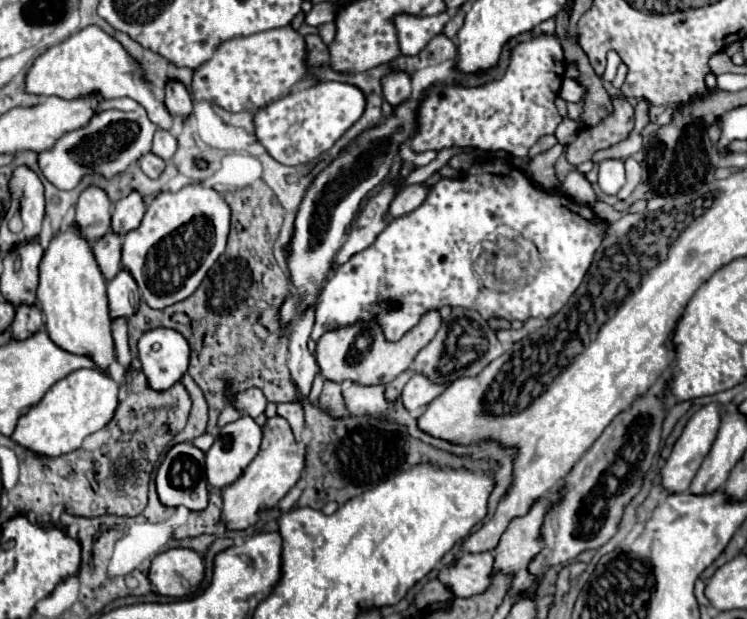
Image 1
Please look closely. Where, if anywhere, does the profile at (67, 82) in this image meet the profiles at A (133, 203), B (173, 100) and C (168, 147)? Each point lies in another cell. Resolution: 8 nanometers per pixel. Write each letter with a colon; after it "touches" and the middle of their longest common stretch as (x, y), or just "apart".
A: apart
B: touches (168, 110)
C: touches (165, 129)

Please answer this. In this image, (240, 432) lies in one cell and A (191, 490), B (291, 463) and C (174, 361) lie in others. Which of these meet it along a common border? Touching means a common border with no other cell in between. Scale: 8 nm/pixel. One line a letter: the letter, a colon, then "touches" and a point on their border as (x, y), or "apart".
A: touches (205, 470)
B: touches (249, 462)
C: apart

